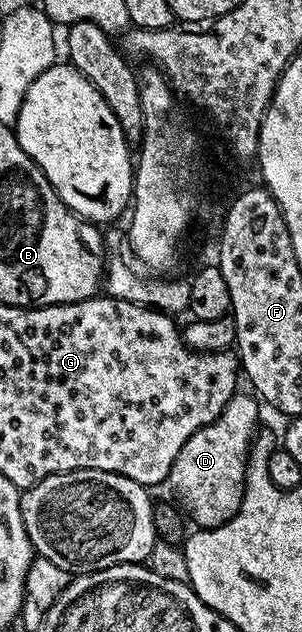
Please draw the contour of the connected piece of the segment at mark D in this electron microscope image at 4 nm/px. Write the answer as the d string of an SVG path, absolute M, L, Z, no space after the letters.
M235 393L229 404L225 404L221 416L217 416L213 424L193 432L193 436L185 440L185 448L181 448L177 460L173 460L173 468L169 472L166 485L171 486L175 493L174 501L178 509L188 519L191 517L196 522L196 527L210 528L225 524L241 508L247 447L260 425L260 403L250 393L247 394Z

